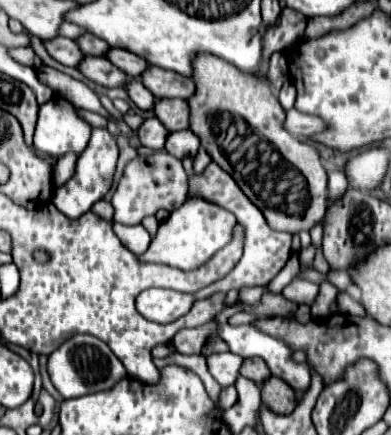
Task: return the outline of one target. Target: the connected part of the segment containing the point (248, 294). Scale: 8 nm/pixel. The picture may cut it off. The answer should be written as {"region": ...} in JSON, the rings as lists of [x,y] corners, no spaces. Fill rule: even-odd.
{"region":[[[245,288],[245,290],[241,290],[241,300],[245,302],[245,304],[253,304],[253,306],[257,306],[259,302],[261,302],[261,298],[263,298],[263,288]]]}

